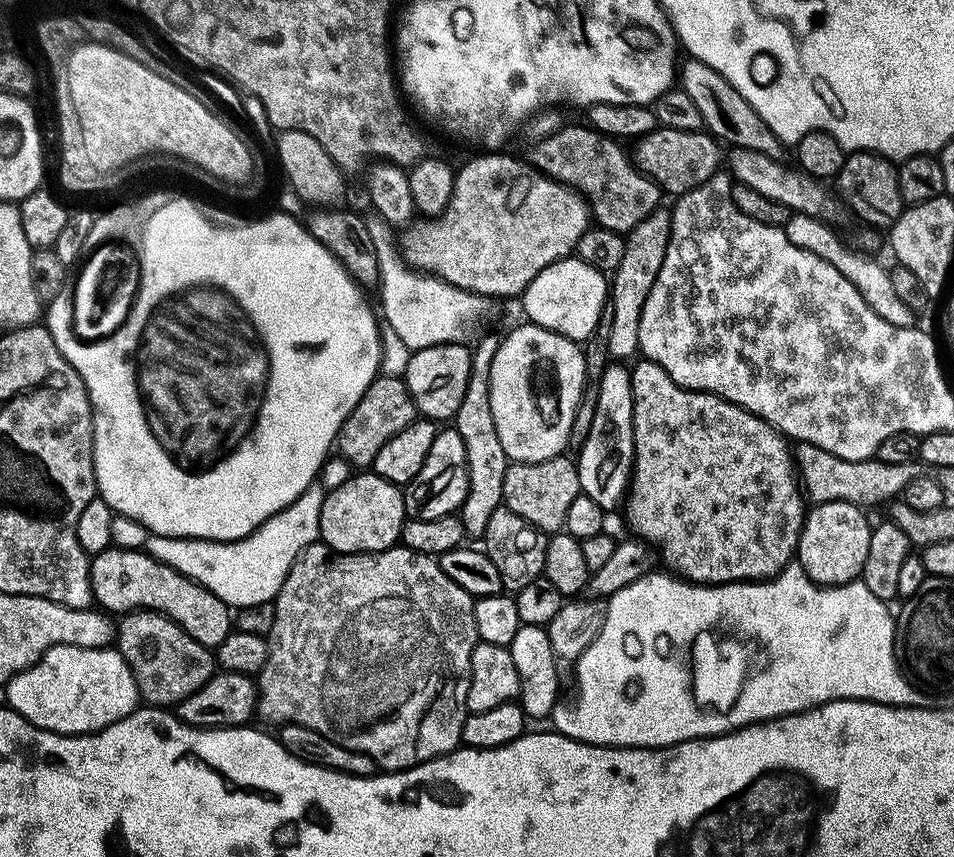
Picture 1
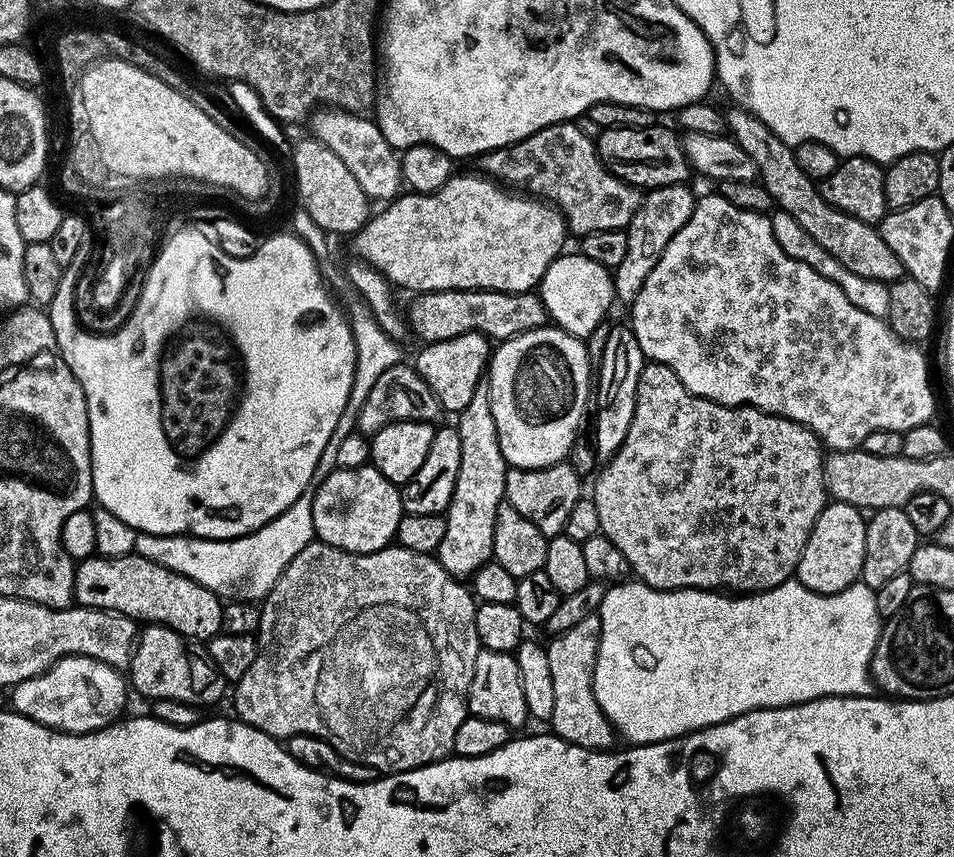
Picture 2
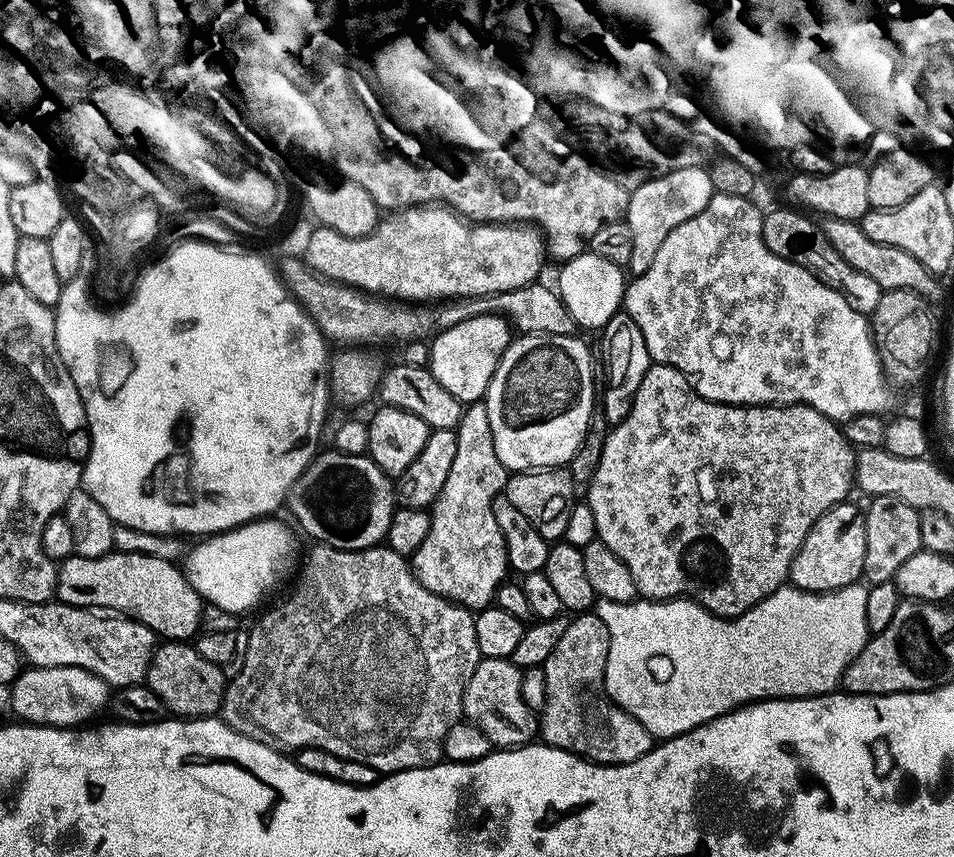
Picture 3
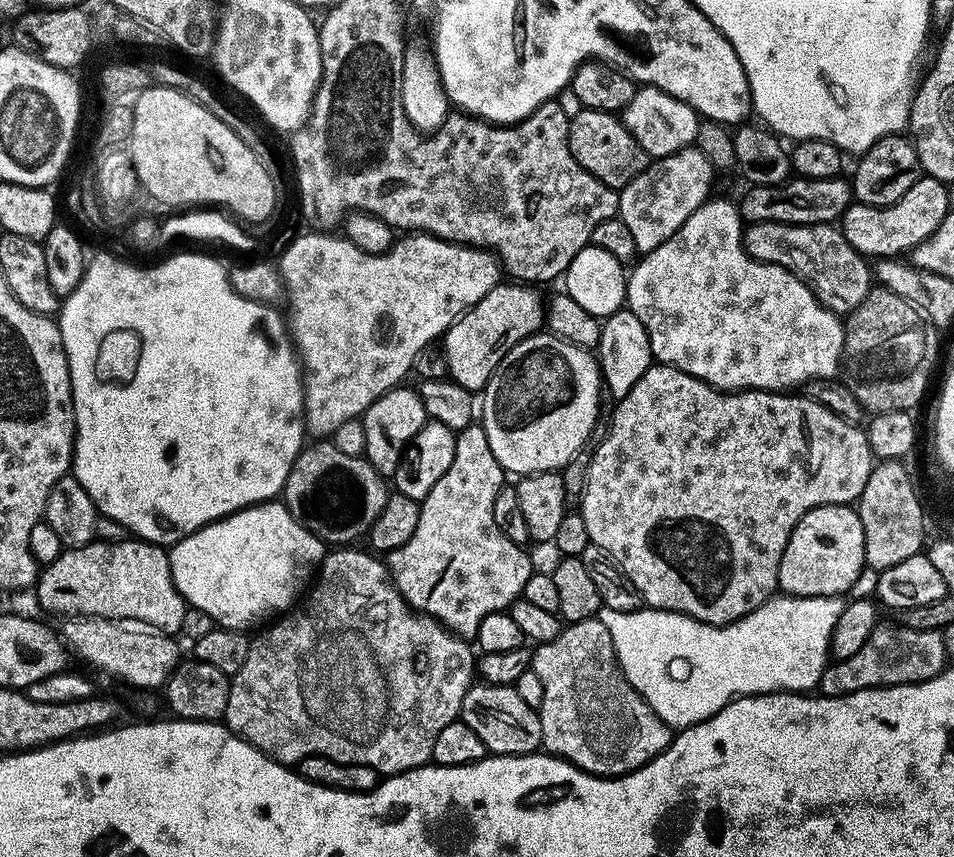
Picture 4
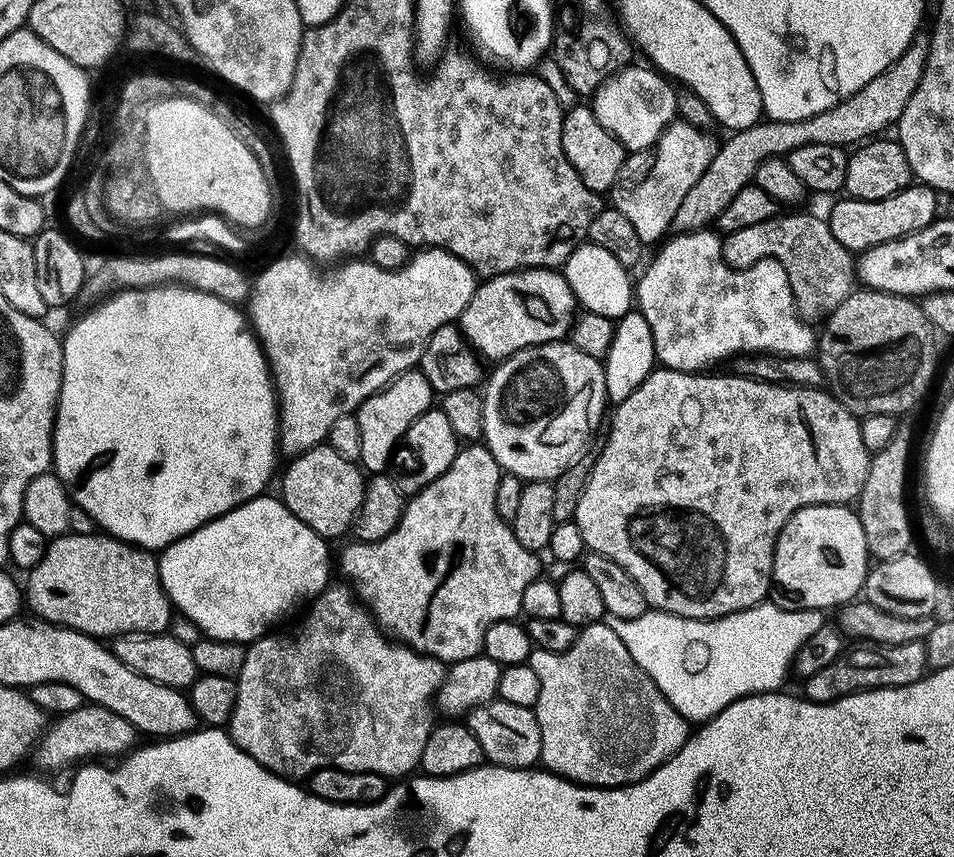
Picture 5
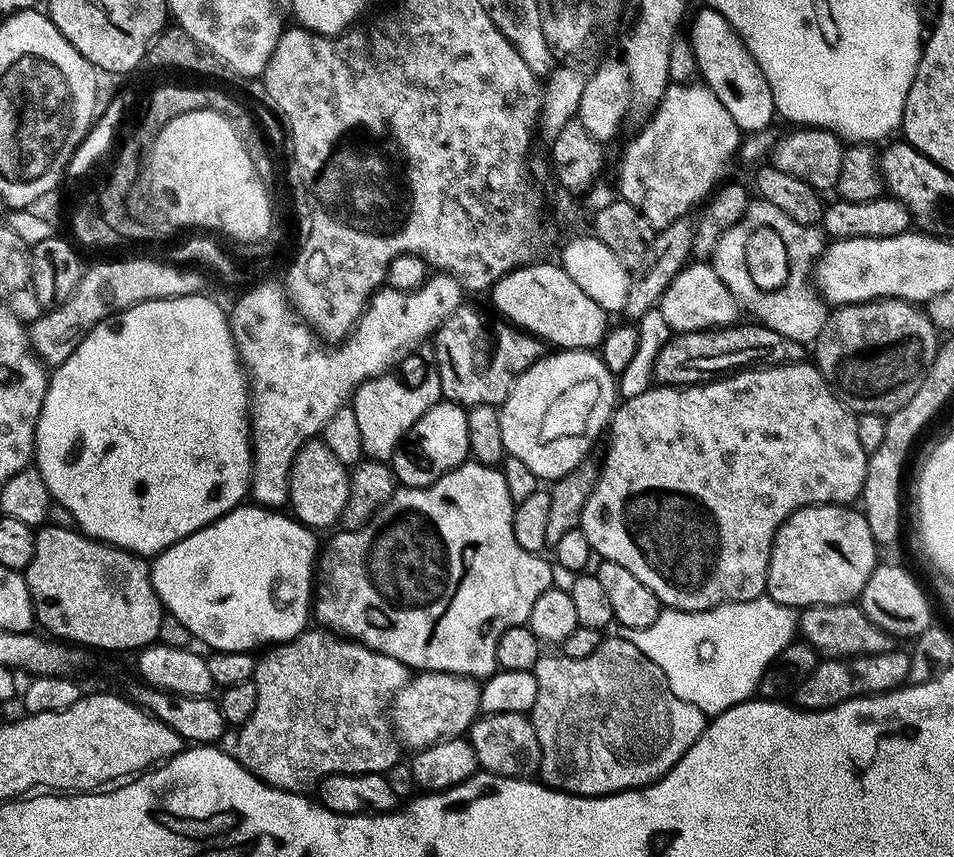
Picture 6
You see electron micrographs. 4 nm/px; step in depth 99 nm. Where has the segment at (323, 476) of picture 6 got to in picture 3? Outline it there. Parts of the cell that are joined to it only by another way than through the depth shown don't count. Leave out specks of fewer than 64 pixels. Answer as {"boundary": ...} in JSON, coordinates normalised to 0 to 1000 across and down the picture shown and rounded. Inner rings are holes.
{"boundary":[[[336,526],[323,541],[323,547],[314,554],[308,571],[310,583],[310,607],[314,616],[328,631],[345,635],[358,642],[379,642],[395,638],[406,627],[409,609],[417,592],[417,574],[412,561],[391,539],[385,530],[368,532],[362,527]]]}

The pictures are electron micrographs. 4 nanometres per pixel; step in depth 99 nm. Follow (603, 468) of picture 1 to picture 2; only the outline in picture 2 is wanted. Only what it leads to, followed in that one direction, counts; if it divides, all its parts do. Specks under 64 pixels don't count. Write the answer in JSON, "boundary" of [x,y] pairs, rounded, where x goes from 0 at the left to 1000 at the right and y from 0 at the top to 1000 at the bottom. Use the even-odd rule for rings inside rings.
{"boundary":[[[643,380],[639,392],[631,403],[631,422],[627,426],[627,452],[623,457],[623,481],[625,476],[623,522],[626,533],[630,538],[640,537],[644,529],[652,520],[652,516],[660,502],[669,460],[669,441],[673,436],[676,424],[675,410],[669,404],[669,394],[664,390],[661,382]]]}

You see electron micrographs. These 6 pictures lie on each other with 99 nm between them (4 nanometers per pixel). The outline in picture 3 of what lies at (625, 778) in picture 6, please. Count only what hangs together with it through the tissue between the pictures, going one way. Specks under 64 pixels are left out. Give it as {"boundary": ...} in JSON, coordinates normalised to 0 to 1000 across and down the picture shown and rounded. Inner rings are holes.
{"boundary":[[[617,712],[596,722],[593,740],[581,754],[581,761],[568,776],[572,791],[572,819],[564,840],[564,854],[569,867],[579,873],[591,873],[603,882],[611,882],[622,891],[659,891],[686,872],[686,861],[655,826],[650,826],[637,813],[633,803],[633,778],[637,767],[637,736],[635,726]]]}

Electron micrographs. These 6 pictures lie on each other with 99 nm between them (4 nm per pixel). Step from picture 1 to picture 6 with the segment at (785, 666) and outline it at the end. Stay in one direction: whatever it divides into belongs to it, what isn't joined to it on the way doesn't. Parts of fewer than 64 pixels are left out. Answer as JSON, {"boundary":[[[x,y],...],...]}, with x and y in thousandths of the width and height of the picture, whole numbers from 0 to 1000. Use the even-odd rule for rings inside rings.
{"boundary":[[[804,694],[796,695],[792,700],[783,700],[782,702],[769,702],[768,705],[754,705],[752,709],[745,709],[739,714],[710,714],[708,712],[693,713],[692,720],[681,730],[677,730],[673,735],[665,735],[660,739],[662,753],[673,763],[677,763],[677,768],[684,770],[694,782],[694,786],[698,786],[698,796],[702,800],[702,805],[706,805],[706,810],[711,810],[711,814],[715,814],[719,819],[723,819],[727,824],[732,824],[732,828],[736,828],[739,833],[754,833],[766,826],[768,821],[779,821],[796,804],[797,793],[800,786],[812,771],[812,768],[826,751],[832,747],[832,741],[836,737],[836,719],[829,709],[825,709],[823,705],[817,705],[805,699]]]}

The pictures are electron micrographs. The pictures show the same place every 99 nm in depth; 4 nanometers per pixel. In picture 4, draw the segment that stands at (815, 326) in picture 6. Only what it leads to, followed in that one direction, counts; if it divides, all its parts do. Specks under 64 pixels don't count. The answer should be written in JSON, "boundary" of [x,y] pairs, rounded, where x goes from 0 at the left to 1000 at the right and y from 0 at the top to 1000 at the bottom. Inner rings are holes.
{"boundary":[[[799,259],[779,267],[780,289],[799,307],[814,308],[844,328],[851,342],[872,366],[888,366],[901,356],[916,335],[916,317],[911,305],[870,261],[817,261]]]}

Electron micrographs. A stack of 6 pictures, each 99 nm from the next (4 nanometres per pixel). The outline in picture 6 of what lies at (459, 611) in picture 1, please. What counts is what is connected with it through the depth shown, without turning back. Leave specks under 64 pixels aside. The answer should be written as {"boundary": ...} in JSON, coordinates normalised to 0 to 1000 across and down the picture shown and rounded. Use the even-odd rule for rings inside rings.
{"boundary":[[[320,735],[306,747],[299,747],[298,750],[282,755],[276,762],[277,767],[268,770],[268,781],[264,784],[263,796],[268,802],[268,818],[266,819],[266,831],[257,845],[251,846],[247,859],[247,874],[245,881],[249,890],[259,901],[266,903],[276,915],[281,915],[284,919],[295,919],[297,924],[308,924],[311,926],[322,925],[323,918],[334,916],[342,905],[350,903],[384,903],[385,901],[410,902],[410,896],[419,887],[421,869],[415,862],[415,855],[411,852],[409,844],[408,821],[412,812],[415,811],[420,800],[430,792],[430,782],[421,772],[409,768],[399,761],[388,758],[382,751],[374,751],[372,747],[366,747],[358,742],[353,742],[350,737],[343,735],[331,735],[327,737]]]}

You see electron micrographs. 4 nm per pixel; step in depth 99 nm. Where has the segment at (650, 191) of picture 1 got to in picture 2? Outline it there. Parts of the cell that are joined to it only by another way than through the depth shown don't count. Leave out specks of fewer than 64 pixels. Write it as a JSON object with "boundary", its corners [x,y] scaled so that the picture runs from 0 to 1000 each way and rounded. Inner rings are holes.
{"boundary":[[[604,142],[578,145],[542,168],[508,177],[501,191],[513,207],[528,205],[527,214],[534,221],[548,222],[582,240],[601,277],[607,278],[623,268],[657,267],[662,251],[672,242],[672,225],[649,210],[633,193],[622,160],[616,160],[606,146]]]}

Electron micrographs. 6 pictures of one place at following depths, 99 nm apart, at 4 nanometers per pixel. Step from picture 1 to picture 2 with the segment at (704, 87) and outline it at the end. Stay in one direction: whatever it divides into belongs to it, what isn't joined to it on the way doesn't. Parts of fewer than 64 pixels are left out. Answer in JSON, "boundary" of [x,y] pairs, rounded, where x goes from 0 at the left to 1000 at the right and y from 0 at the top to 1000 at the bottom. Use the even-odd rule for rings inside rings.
{"boundary":[[[771,124],[768,127],[768,131],[762,132],[761,135],[762,153],[766,162],[770,163],[774,170],[778,170],[782,180],[786,180],[786,184],[792,191],[795,210],[804,232],[808,237],[810,233],[817,246],[828,250],[832,259],[836,259],[836,264],[845,268],[848,278],[867,299],[883,306],[887,315],[904,324],[923,327],[930,333],[949,321],[950,314],[947,306],[937,298],[933,287],[929,287],[929,282],[915,263],[904,259],[883,245],[871,243],[861,231],[858,218],[836,194],[833,176],[824,166],[817,163],[802,145],[798,145],[783,126]]]}

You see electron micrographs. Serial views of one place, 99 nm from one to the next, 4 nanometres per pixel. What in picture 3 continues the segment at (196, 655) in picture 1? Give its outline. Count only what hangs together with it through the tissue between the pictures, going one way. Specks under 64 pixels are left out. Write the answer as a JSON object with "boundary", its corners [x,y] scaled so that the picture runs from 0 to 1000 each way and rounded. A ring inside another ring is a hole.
{"boundary":[[[178,747],[164,753],[155,778],[153,797],[174,819],[177,832],[189,838],[222,838],[235,825],[237,790],[224,772],[216,772],[212,763],[197,749]]]}

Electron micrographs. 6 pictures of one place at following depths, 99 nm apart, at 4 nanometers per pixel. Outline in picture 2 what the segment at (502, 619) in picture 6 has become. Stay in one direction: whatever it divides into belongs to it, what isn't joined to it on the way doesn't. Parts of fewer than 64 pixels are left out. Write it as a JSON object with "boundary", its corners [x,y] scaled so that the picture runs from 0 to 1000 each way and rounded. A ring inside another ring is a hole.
{"boundary":[[[504,446],[500,450],[493,469],[480,482],[479,490],[482,491],[477,491],[476,498],[484,516],[484,540],[480,544],[480,562],[476,562],[476,576],[470,588],[470,617],[468,628],[461,634],[459,652],[474,672],[491,674],[516,653],[518,609],[522,590],[529,587],[528,568],[535,543],[529,539],[522,516],[522,497],[518,497],[510,447]]]}

